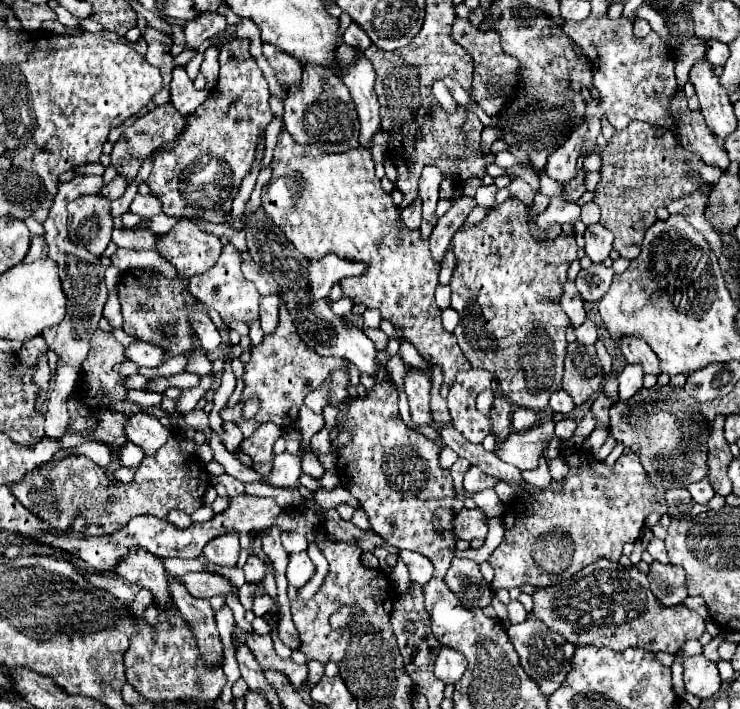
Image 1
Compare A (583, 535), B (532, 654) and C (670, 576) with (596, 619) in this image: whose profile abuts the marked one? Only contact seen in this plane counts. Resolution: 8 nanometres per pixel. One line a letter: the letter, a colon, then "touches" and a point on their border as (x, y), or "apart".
A: touches (578, 572)
B: touches (553, 629)
C: touches (657, 598)

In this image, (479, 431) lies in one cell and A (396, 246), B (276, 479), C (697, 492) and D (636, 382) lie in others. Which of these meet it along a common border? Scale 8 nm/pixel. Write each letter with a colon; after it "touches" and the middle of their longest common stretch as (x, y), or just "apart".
A: touches (457, 373)
B: apart
C: apart
D: apart

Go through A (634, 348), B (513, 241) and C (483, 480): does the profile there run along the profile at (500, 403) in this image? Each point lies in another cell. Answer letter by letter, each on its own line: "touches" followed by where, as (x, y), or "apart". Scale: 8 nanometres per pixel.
A: apart
B: touches (506, 398)
C: apart

